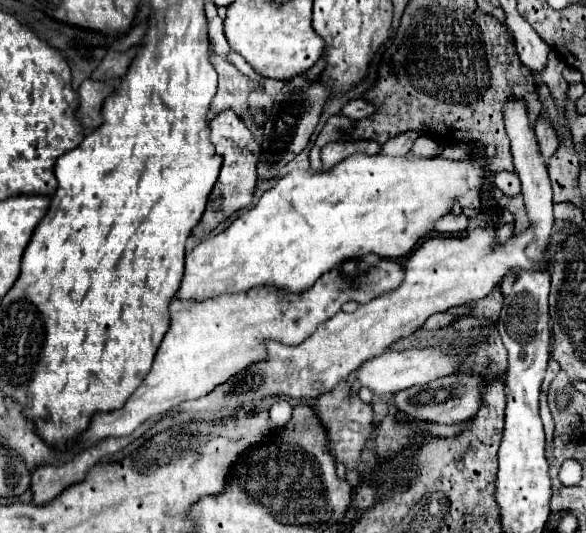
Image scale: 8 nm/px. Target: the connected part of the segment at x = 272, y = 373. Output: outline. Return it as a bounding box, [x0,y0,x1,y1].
[32,213,532,505]

